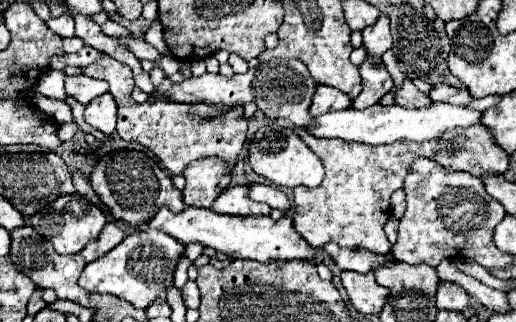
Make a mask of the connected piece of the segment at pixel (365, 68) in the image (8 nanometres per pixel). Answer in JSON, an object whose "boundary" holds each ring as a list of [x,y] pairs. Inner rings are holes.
{"boundary":[[[367,58],[359,70],[363,78],[363,92],[353,100],[353,108],[369,108],[379,104],[387,92],[393,92],[393,78],[379,58]]]}

